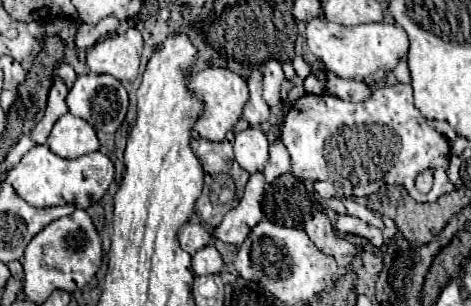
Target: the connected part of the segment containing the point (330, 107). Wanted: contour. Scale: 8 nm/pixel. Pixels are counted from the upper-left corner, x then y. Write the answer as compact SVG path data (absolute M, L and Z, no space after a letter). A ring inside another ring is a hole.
M385 84L373 90L371 98L367 102L355 104L341 100L337 96L321 94L313 96L307 94L299 98L289 114L285 116L281 142L291 154L291 166L293 176L301 180L327 180L335 186L343 186L345 198L365 198L377 192L385 184L401 184L409 192L409 196L415 202L435 202L439 196L455 190L455 186L447 178L447 166L449 166L449 142L443 134L435 132L427 120L421 116L421 112L413 104L413 90L407 84ZM423 168L435 170L435 184L429 194L419 194L415 188L415 176L423 172Z

